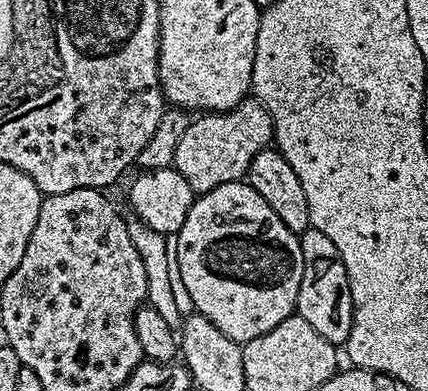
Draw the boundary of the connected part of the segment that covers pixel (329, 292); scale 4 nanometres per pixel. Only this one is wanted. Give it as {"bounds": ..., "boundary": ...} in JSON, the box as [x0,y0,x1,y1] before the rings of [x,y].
{"bounds":[295,226,352,345],"boundary":[[[308,226],[298,238],[302,249],[304,272],[302,285],[298,289],[295,314],[300,315],[302,321],[308,322],[319,335],[326,337],[326,341],[337,345],[347,344],[352,324],[352,298],[346,265],[338,249],[334,249],[334,241],[330,241],[326,233]]]}

